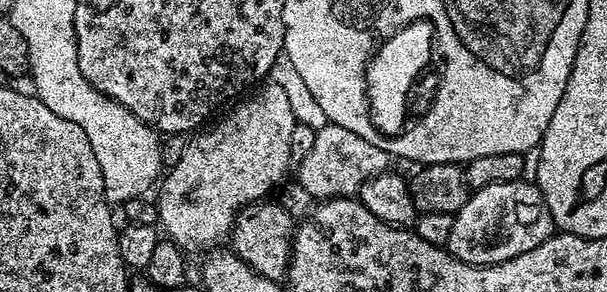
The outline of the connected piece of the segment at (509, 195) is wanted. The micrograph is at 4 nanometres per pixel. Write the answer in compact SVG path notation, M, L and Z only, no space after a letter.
M531 181L490 184L481 190L471 191L464 207L454 215L454 229L450 232L450 240L446 249L448 253L466 264L493 266L510 260L514 256L522 256L522 252L530 252L530 248L538 248L538 244L551 238L553 233L554 223L550 216L550 208L542 192Z

